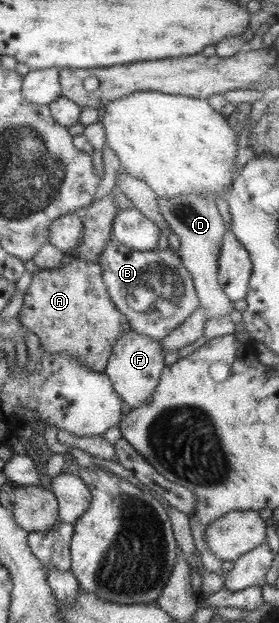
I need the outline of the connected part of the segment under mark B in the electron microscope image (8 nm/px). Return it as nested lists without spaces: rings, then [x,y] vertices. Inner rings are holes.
[[[112,239],[97,263],[101,266],[110,300],[128,318],[135,332],[152,339],[164,339],[200,306],[192,277],[170,248],[142,252]]]

